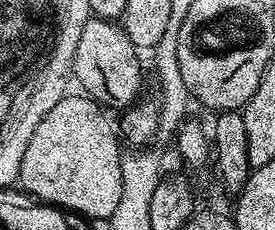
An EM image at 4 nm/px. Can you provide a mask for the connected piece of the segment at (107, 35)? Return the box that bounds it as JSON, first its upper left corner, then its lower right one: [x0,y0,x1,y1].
[73,16,143,108]

